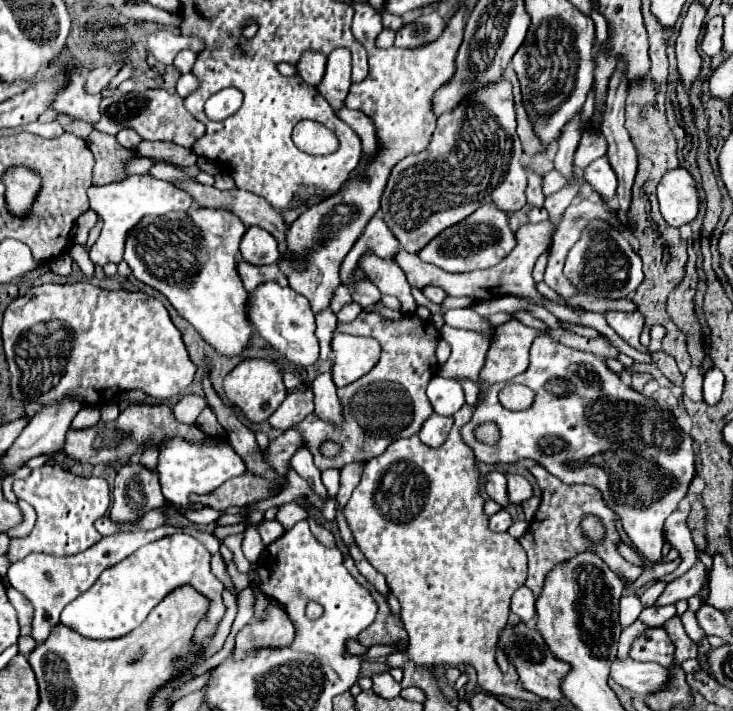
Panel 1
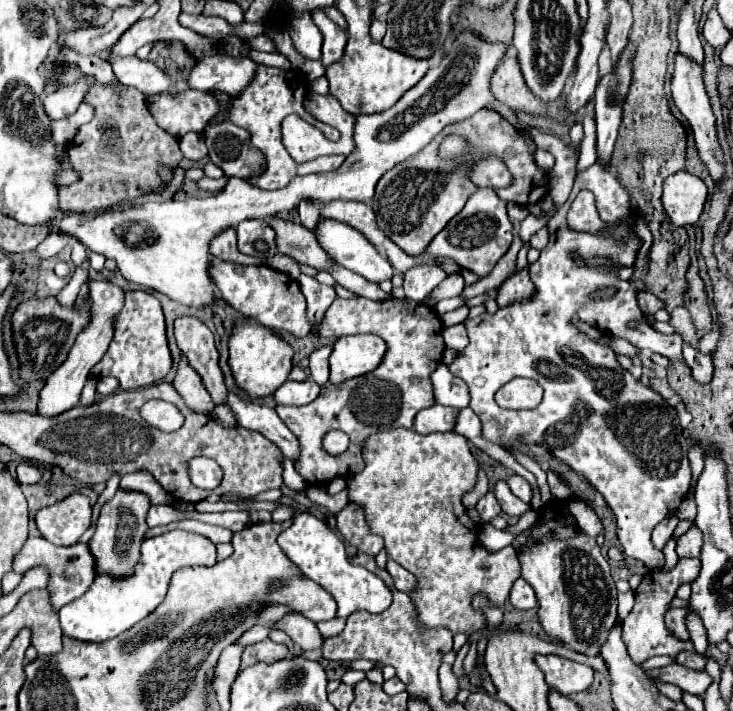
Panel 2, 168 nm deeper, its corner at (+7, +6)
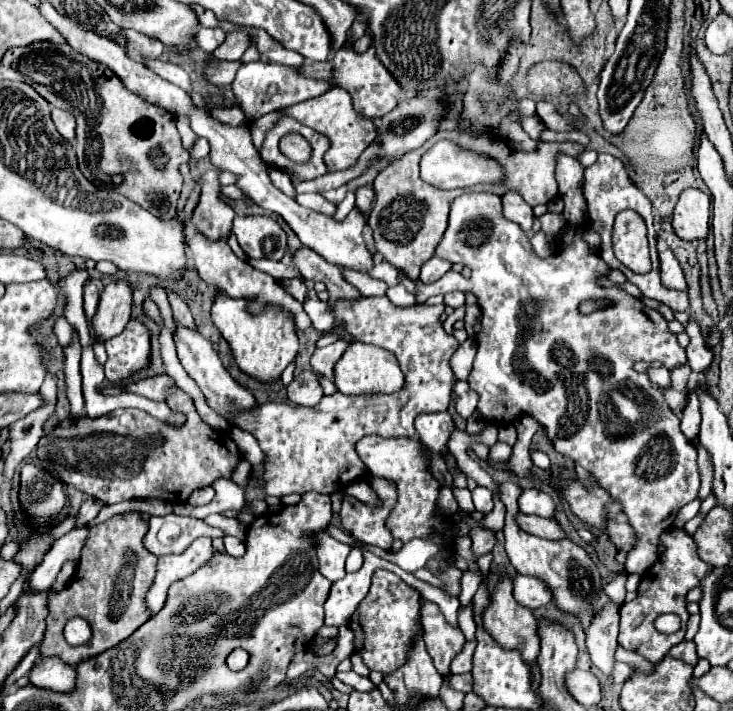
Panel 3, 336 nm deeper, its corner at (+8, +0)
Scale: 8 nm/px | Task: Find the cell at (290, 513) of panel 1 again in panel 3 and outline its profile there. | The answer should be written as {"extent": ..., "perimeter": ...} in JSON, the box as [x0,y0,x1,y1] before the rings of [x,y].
{"extent":[174,479,248,519],"perimeter":[[[216,479],[212,483],[212,487],[216,491],[216,497],[208,505],[192,507],[190,503],[180,503],[180,505],[174,505],[174,513],[192,515],[192,517],[204,519],[210,513],[222,513],[222,511],[230,511],[230,509],[240,511],[248,503],[246,489],[244,487],[236,487],[236,483],[232,479]]]}

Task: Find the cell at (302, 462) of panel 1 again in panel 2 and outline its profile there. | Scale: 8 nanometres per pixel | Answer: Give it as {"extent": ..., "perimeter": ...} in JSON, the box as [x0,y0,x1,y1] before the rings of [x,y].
{"extent":[225,391,299,459],"perimeter":[[[233,391],[227,393],[225,405],[233,411],[239,427],[245,427],[245,429],[251,429],[251,431],[257,431],[257,433],[265,435],[289,459],[299,457],[299,453],[297,453],[299,451],[297,437],[293,433],[289,433],[287,425],[279,419],[275,409],[271,409],[271,407],[267,407],[263,403],[257,403],[257,401],[243,399]]]}

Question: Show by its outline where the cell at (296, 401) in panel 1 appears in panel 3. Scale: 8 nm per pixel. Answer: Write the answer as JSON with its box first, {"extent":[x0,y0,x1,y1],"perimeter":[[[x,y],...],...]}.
{"extent":[286,371,322,407],"perimeter":[[[302,371],[294,377],[294,381],[286,387],[288,401],[294,405],[314,407],[322,399],[322,387],[318,385],[318,375],[314,371]]]}

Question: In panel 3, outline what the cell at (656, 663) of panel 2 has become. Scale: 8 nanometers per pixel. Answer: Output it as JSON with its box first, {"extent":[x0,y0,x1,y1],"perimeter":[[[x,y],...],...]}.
{"extent":[614,661,634,687],"perimeter":[[[616,661],[616,665],[614,665],[614,687],[622,687],[626,683],[626,679],[630,679],[630,673],[634,673],[630,665]]]}

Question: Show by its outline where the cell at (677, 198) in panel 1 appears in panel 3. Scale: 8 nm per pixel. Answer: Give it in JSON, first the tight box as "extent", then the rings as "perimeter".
{"extent":[672,189,710,241],"perimeter":[[[686,189],[678,197],[672,213],[674,233],[686,241],[704,239],[708,235],[710,197],[700,189]]]}

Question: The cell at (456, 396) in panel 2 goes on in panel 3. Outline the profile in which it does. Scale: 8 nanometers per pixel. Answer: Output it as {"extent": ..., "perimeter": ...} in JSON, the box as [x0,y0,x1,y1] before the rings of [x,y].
{"extent":[452,381,478,419],"perimeter":[[[456,381],[452,387],[452,393],[456,395],[456,411],[468,419],[474,411],[476,411],[476,403],[478,403],[478,395],[468,387],[466,381]]]}

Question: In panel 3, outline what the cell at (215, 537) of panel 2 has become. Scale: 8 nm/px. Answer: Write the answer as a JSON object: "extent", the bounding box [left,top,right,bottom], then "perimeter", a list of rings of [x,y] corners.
{"extent":[224,535,244,557],"perimeter":[[[224,535],[224,547],[226,547],[226,553],[232,557],[240,557],[244,553],[244,543],[230,535]]]}

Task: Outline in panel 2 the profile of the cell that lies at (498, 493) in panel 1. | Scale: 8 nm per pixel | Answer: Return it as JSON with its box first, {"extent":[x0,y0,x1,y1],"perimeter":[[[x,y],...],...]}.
{"extent":[493,481,531,517],"perimeter":[[[499,481],[499,483],[493,487],[493,491],[495,491],[495,497],[497,497],[497,501],[499,501],[503,513],[507,513],[507,515],[511,515],[511,517],[521,517],[521,515],[525,515],[527,511],[531,511],[531,505],[529,505],[529,503],[523,503],[521,499],[517,499],[517,497],[511,493],[511,489],[509,489],[509,485],[507,485],[505,481]]]}

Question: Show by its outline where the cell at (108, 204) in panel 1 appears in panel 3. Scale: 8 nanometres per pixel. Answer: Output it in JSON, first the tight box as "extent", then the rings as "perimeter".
{"extent":[54,317,72,345],"perimeter":[[[58,317],[54,325],[54,333],[58,337],[60,345],[68,345],[72,339],[72,325],[66,321],[66,317]]]}

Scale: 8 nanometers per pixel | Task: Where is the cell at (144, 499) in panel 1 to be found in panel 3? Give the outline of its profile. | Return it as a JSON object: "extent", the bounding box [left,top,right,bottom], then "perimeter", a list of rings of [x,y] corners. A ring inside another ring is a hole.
{"extent":[40,511,156,665],"perimeter":[[[126,511],[108,521],[90,527],[86,547],[78,561],[72,583],[62,591],[50,591],[50,617],[46,617],[46,635],[40,643],[40,655],[54,655],[66,665],[76,665],[86,657],[94,657],[116,643],[130,637],[148,617],[144,595],[150,589],[156,573],[156,555],[152,555],[142,539],[148,533],[148,523],[138,511]],[[70,617],[84,617],[94,631],[88,645],[72,647],[64,641],[62,629]]]}

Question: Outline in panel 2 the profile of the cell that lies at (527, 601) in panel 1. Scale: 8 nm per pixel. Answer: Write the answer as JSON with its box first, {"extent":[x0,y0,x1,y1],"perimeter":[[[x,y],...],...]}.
{"extent":[509,577,537,609],"perimeter":[[[519,577],[513,587],[511,587],[511,595],[509,595],[509,601],[513,603],[513,607],[517,609],[533,609],[537,605],[537,597],[535,597],[535,591],[533,587],[523,579]]]}

